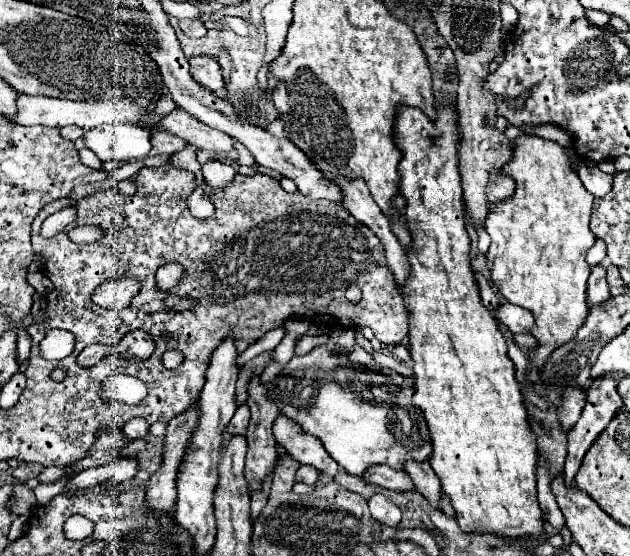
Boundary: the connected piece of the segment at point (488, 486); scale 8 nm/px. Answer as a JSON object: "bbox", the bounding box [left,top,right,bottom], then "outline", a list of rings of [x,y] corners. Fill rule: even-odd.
{"bbox":[396,107,544,539],"outline":[[[400,107],[398,117],[396,117],[396,145],[400,147],[400,151],[404,153],[400,165],[398,165],[398,173],[400,173],[400,193],[406,199],[406,223],[408,223],[408,231],[412,235],[412,247],[408,249],[408,261],[410,261],[410,277],[408,283],[404,287],[404,303],[408,307],[408,319],[410,319],[410,355],[414,359],[414,373],[416,373],[416,393],[412,397],[412,403],[416,407],[422,409],[424,419],[428,423],[430,435],[432,435],[432,469],[436,471],[444,493],[450,497],[450,503],[456,511],[456,519],[458,525],[462,529],[462,533],[492,533],[504,539],[518,539],[518,537],[538,537],[544,531],[544,517],[542,511],[538,507],[538,499],[536,499],[536,435],[532,433],[530,425],[528,425],[528,413],[524,407],[524,397],[520,391],[520,385],[514,377],[514,363],[508,359],[508,347],[506,347],[506,339],[498,327],[498,323],[494,321],[494,317],[490,315],[490,311],[482,305],[480,301],[480,293],[478,293],[478,285],[474,281],[474,271],[470,267],[470,239],[464,227],[464,201],[462,201],[462,185],[460,185],[460,171],[458,171],[458,145],[460,145],[460,133],[458,133],[458,125],[454,119],[454,111],[450,107],[442,107],[438,109],[438,119],[432,123],[422,111],[412,109],[412,107]]]}

